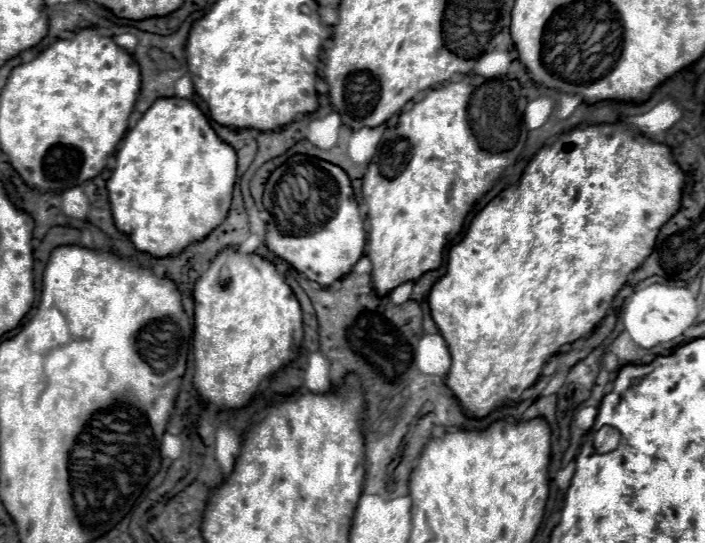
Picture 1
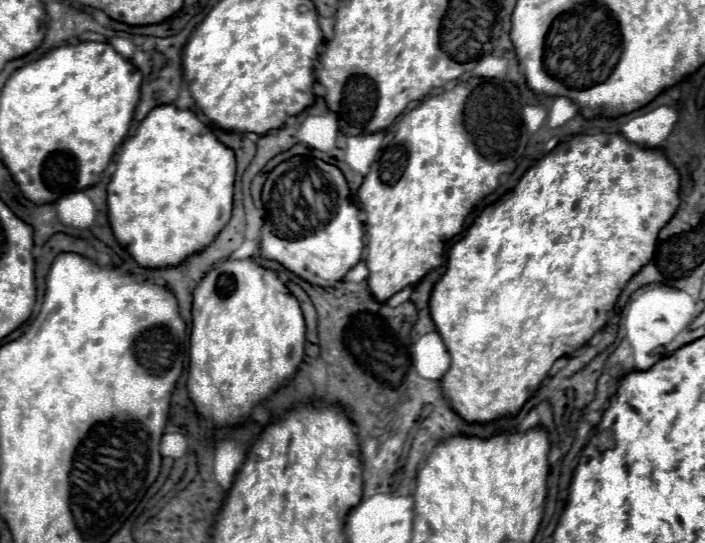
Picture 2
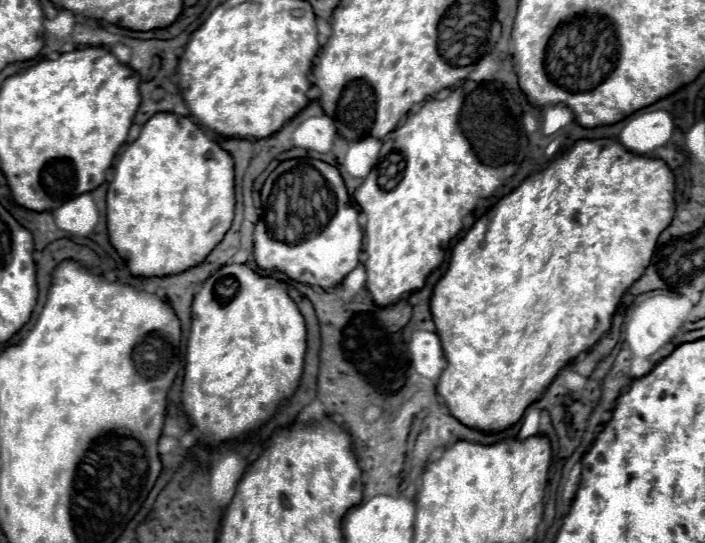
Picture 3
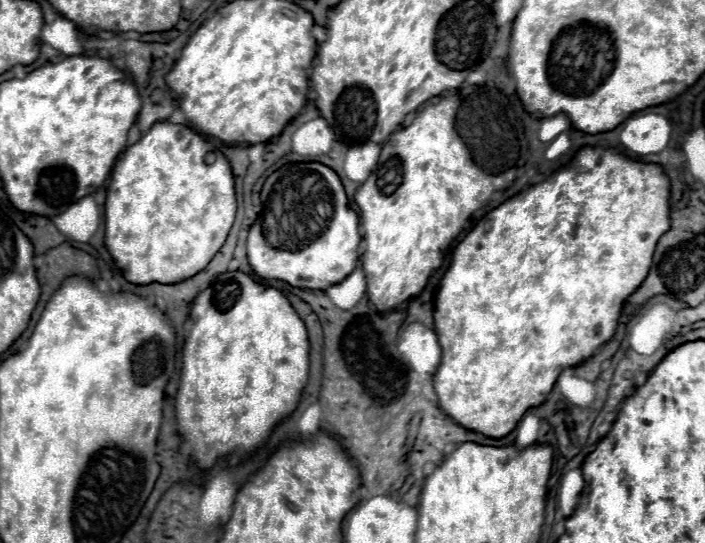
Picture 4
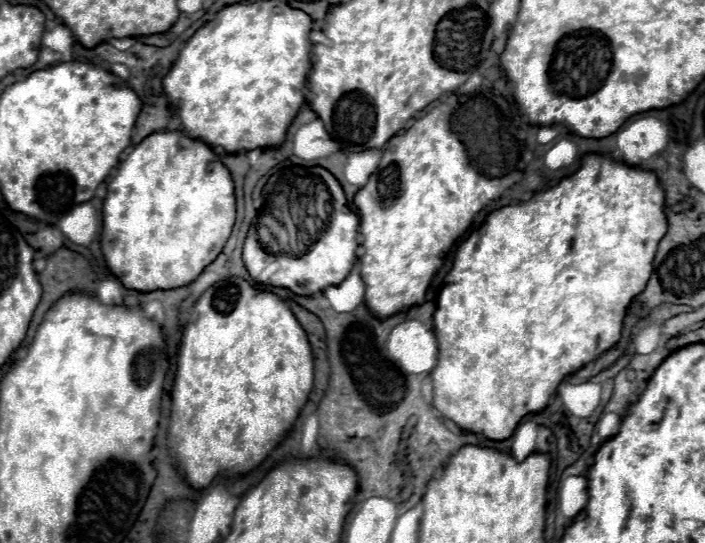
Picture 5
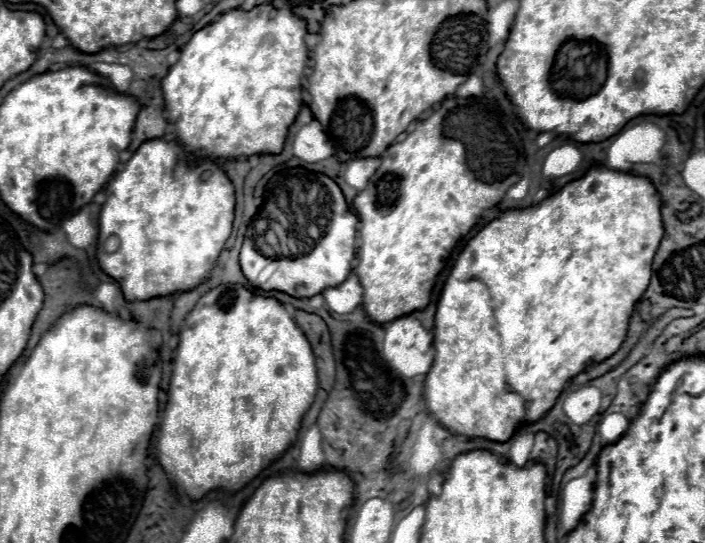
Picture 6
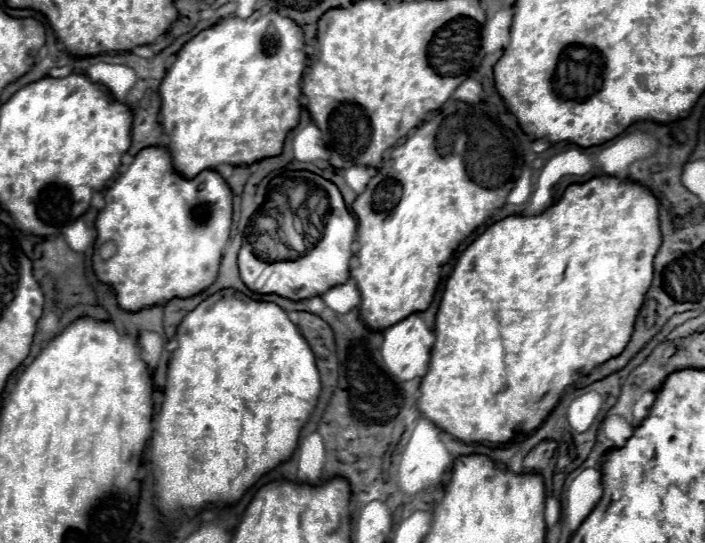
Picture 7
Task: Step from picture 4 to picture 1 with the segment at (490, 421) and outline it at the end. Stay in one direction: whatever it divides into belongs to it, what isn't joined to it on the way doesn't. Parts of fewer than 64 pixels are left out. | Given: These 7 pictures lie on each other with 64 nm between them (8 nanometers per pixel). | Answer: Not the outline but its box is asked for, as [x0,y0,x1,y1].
[428,122,684,418]

